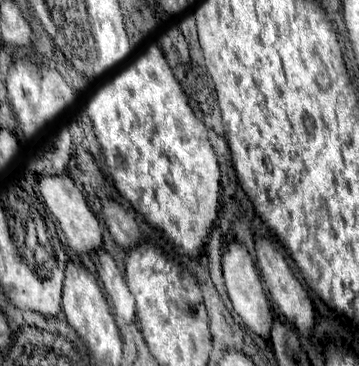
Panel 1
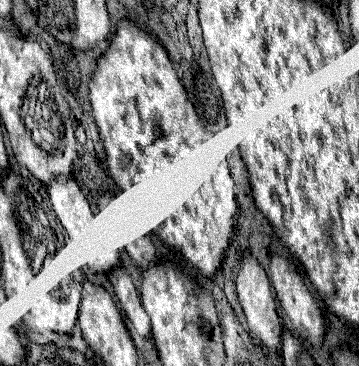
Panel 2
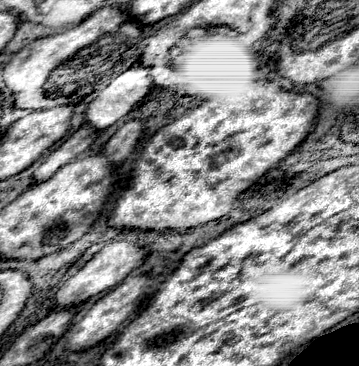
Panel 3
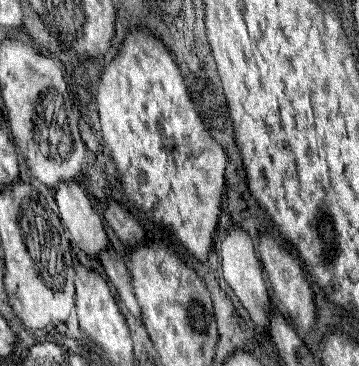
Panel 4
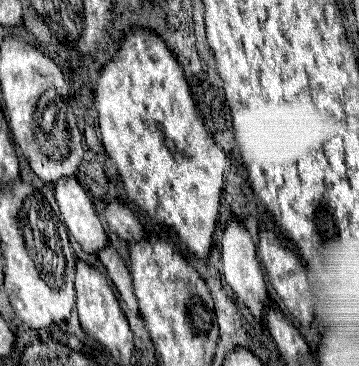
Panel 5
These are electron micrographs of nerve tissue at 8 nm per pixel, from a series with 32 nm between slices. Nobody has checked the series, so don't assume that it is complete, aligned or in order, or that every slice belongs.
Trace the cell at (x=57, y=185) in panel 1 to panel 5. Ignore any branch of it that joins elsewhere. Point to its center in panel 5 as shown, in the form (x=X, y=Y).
(x=76, y=208)

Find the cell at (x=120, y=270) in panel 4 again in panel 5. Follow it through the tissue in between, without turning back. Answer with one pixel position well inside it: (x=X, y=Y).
(x=115, y=266)

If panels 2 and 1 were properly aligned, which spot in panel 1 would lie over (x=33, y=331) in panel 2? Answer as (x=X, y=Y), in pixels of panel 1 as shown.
(x=17, y=310)

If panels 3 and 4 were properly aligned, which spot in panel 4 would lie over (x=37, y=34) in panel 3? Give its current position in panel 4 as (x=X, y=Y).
(x=0, y=284)

